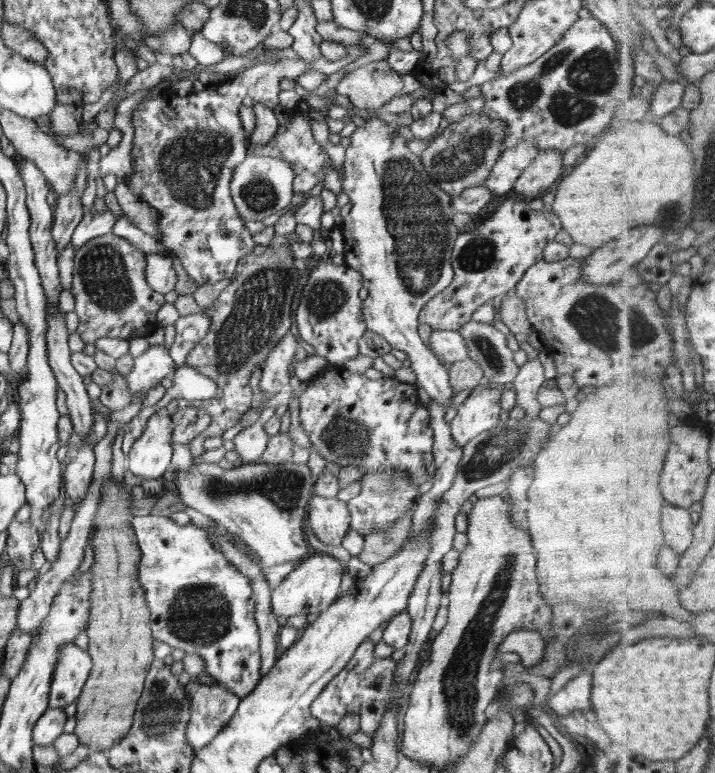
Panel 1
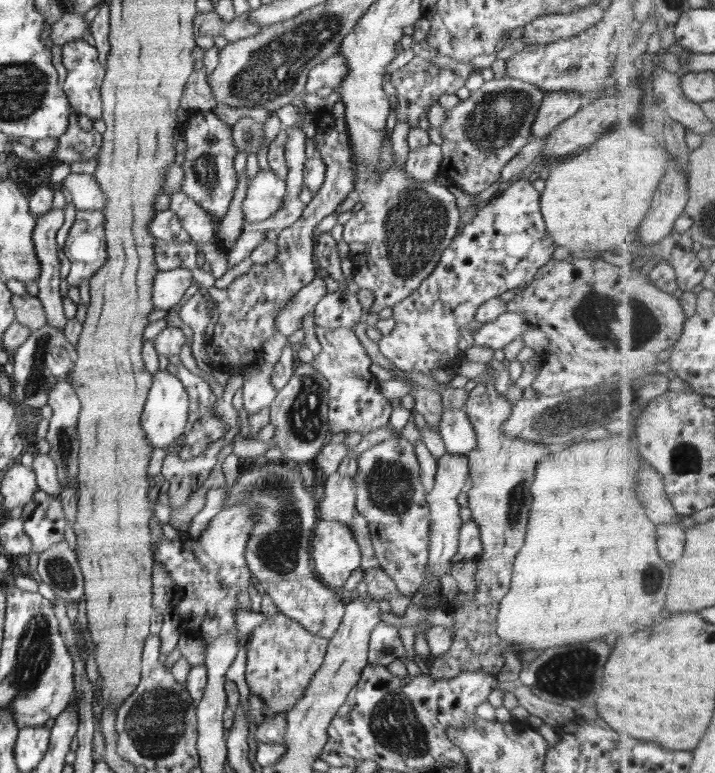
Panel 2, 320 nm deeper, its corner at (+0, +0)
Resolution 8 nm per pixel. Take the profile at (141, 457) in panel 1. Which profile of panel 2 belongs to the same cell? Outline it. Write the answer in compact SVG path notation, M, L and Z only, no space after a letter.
M158 370L151 379L152 384L147 394L140 424L146 434L146 440L151 442L153 448L166 450L172 441L178 440L184 433L192 398L180 379L176 375L170 374L168 370Z

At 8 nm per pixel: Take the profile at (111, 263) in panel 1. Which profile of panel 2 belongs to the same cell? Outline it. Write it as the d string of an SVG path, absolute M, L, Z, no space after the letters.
M78 211L65 240L63 252L70 260L68 286L79 288L83 280L92 280L106 262L108 253L102 211Z

